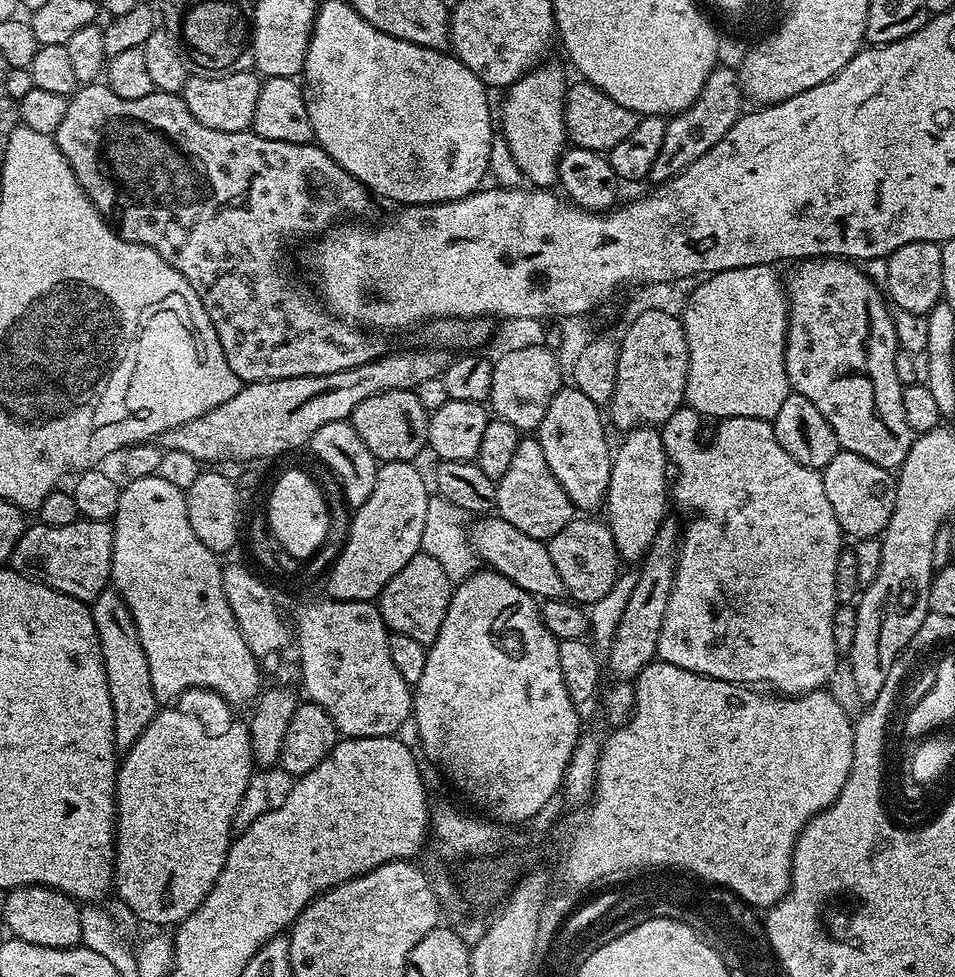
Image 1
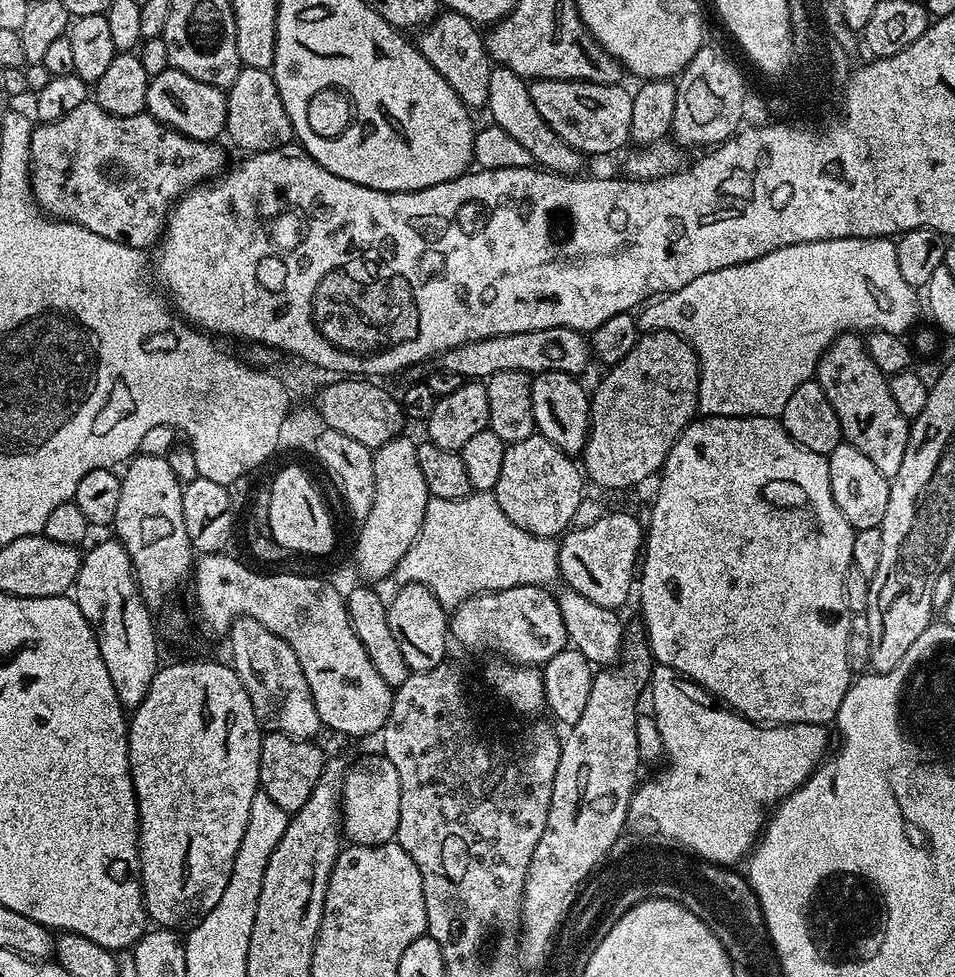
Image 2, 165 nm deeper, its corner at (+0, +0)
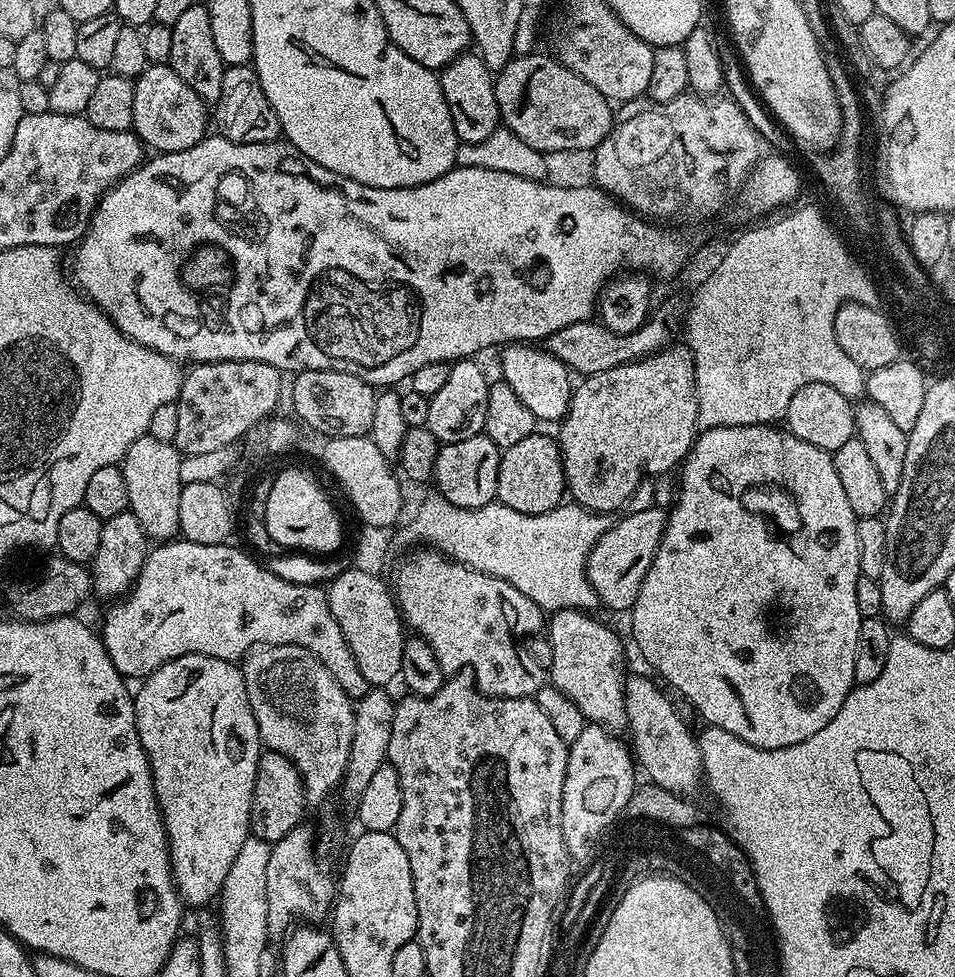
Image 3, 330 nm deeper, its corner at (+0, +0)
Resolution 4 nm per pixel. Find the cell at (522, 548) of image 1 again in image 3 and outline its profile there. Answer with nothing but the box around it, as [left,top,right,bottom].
[624,675,704,794]

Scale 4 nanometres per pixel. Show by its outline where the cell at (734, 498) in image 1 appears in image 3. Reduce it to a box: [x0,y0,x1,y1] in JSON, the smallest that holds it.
[630,424,862,748]

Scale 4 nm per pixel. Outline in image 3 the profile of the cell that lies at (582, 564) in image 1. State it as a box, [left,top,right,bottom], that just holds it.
[586,506,668,613]

